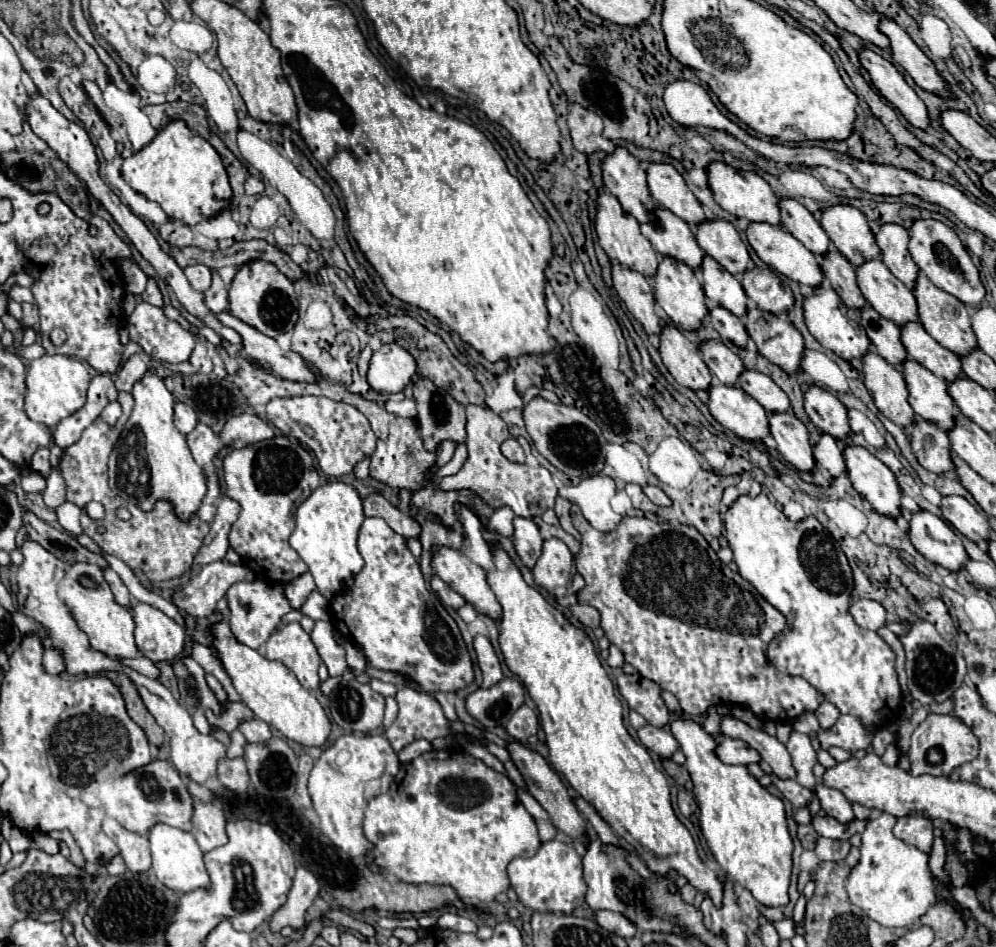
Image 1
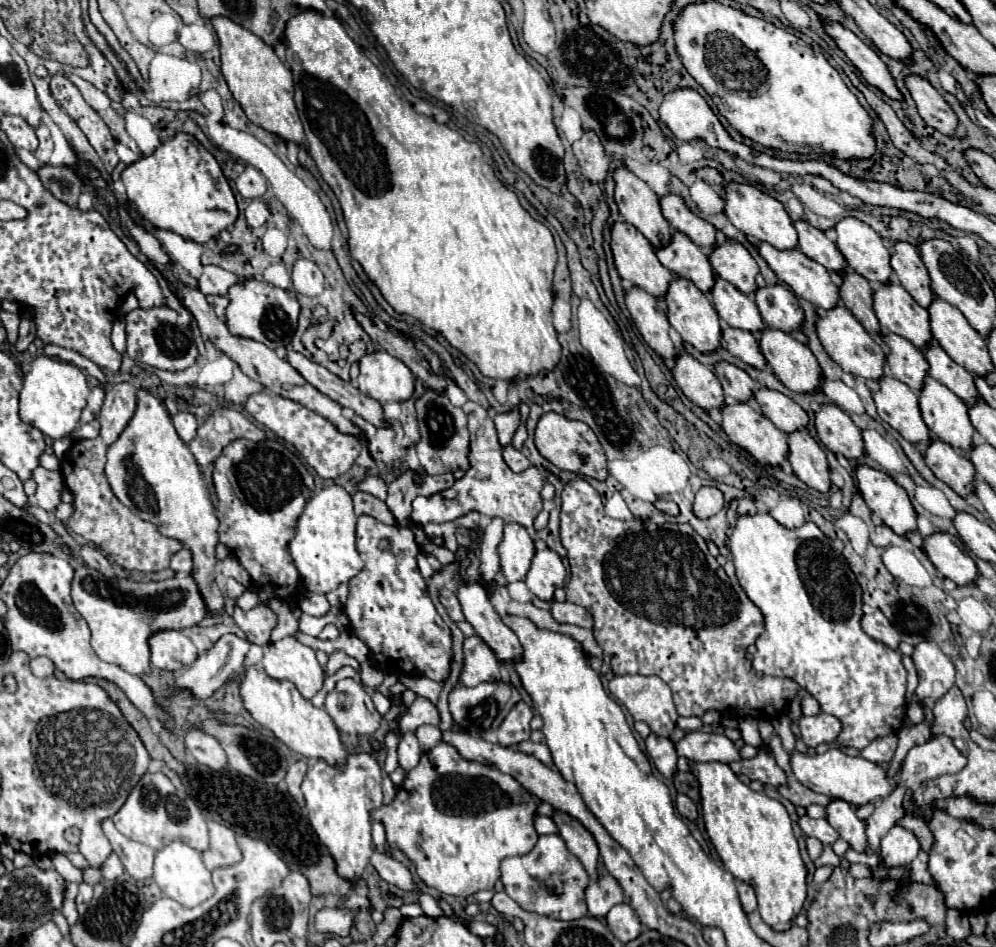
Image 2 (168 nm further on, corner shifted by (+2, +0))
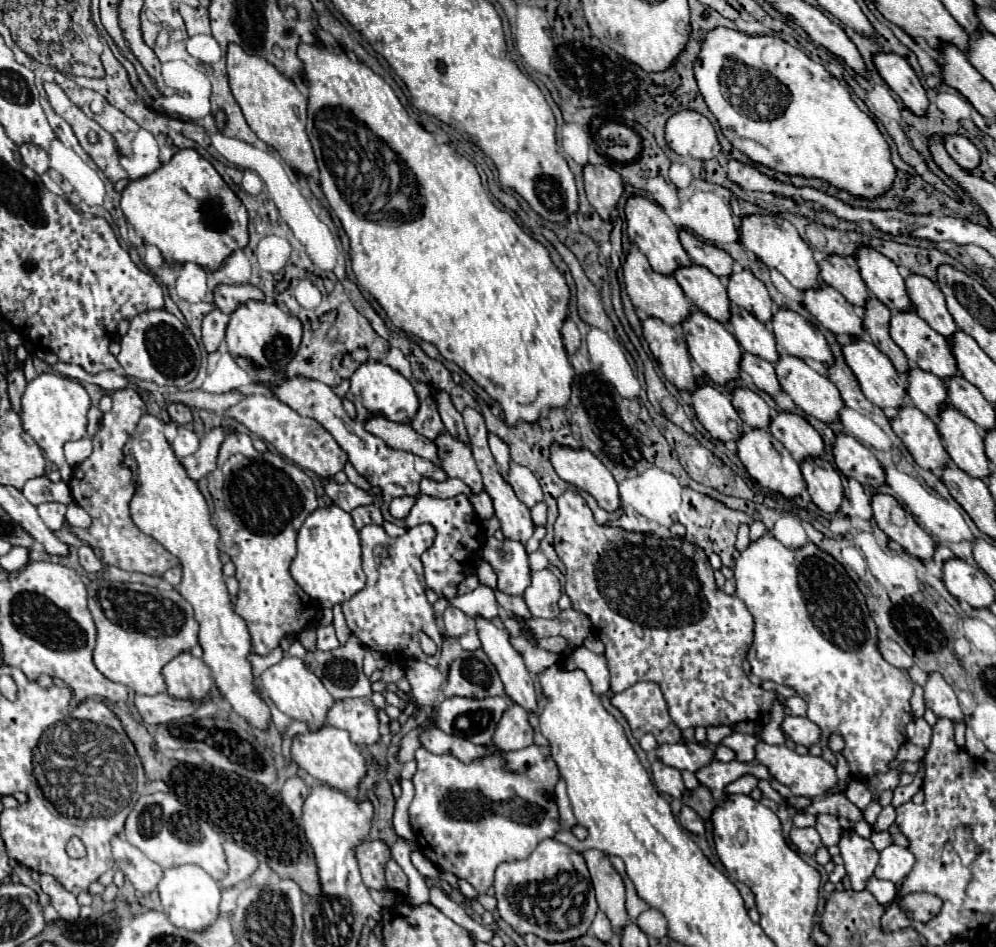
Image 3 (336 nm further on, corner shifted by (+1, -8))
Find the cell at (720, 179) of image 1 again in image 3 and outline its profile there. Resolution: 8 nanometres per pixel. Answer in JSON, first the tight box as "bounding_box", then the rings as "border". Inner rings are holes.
{"bounding_box":[739,213,819,291],"border":[[[759,213],[745,215],[741,217],[739,243],[749,251],[753,251],[767,267],[775,267],[781,275],[785,275],[787,281],[799,291],[819,285],[819,269],[813,259],[813,253],[787,219],[779,215],[759,215]]]}

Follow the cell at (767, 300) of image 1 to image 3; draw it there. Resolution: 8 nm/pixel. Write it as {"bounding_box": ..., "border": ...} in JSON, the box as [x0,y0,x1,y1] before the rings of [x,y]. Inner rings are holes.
{"bounding_box":[771,309,833,365],"border":[[[779,309],[771,317],[771,329],[779,353],[789,353],[799,359],[811,357],[823,365],[833,365],[833,355],[825,337],[819,335],[817,329],[799,313],[791,309]]]}

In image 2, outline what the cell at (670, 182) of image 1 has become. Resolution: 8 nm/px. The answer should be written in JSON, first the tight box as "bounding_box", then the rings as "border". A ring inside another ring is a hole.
{"bounding_box":[660,195,716,249],"border":[[[666,195],[666,197],[660,199],[660,205],[662,205],[664,217],[668,219],[668,223],[676,231],[690,237],[698,247],[704,247],[704,249],[714,249],[716,247],[716,229],[708,221],[696,217],[684,205],[682,197]]]}

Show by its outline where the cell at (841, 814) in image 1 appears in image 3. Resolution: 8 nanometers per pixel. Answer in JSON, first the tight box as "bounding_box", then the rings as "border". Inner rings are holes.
{"bounding_box":[839,827,879,891],"border":[[[847,827],[841,829],[839,849],[841,849],[841,857],[845,861],[847,875],[851,879],[851,887],[855,891],[865,889],[865,881],[873,875],[877,861],[879,861],[877,849],[873,847],[873,843],[869,839],[859,837],[853,829],[847,829]]]}

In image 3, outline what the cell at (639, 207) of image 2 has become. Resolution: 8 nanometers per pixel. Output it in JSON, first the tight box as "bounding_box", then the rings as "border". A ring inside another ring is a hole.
{"bounding_box":[625,195,691,275],"border":[[[643,195],[629,197],[627,203],[625,203],[625,215],[627,215],[627,235],[629,235],[629,239],[641,249],[641,253],[649,259],[653,269],[657,269],[659,273],[665,273],[665,275],[673,275],[673,271],[677,267],[691,265],[687,251],[679,243],[679,235],[677,235],[679,227],[671,223],[667,213],[655,201],[651,201],[649,197],[643,197]]]}

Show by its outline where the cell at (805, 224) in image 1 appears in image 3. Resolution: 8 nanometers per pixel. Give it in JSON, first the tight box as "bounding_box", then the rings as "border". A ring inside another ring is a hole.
{"bounding_box":[819,255,867,305],"border":[[[829,255],[827,259],[819,261],[819,275],[821,281],[835,287],[845,299],[853,305],[865,305],[867,287],[855,267],[851,267],[841,255]]]}

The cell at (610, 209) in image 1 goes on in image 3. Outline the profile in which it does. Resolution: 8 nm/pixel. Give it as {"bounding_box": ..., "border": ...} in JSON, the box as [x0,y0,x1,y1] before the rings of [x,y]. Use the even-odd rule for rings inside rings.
{"bounding_box":[623,249,691,325],"border":[[[631,249],[627,253],[627,259],[623,263],[623,281],[625,281],[625,289],[627,289],[629,299],[637,307],[635,311],[637,311],[639,319],[659,317],[667,325],[677,325],[677,323],[681,323],[685,319],[685,313],[689,313],[689,309],[691,309],[687,305],[687,299],[683,295],[683,289],[679,287],[679,283],[673,277],[669,277],[669,275],[657,273],[649,265],[647,257],[639,249]]]}

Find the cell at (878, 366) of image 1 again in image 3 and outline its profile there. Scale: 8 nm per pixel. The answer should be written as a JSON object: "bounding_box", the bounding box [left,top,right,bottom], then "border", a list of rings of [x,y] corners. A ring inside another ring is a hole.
{"bounding_box":[891,405,949,469],"border":[[[901,405],[891,427],[903,441],[915,463],[923,469],[941,469],[949,463],[949,455],[937,437],[935,423],[913,405]]]}

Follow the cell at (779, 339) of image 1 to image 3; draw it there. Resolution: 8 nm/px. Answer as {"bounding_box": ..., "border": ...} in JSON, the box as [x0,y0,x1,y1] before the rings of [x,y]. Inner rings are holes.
{"bounding_box":[775,355,841,423],"border":[[[779,355],[777,363],[775,363],[775,373],[777,379],[781,383],[781,389],[793,399],[793,403],[803,409],[807,415],[823,421],[823,423],[831,423],[837,419],[837,413],[841,411],[841,395],[837,391],[837,387],[823,375],[819,375],[817,371],[813,371],[803,359],[793,357],[793,355]]]}

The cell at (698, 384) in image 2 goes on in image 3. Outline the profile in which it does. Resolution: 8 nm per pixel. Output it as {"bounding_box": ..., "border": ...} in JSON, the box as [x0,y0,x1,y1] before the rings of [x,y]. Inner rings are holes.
{"bounding_box":[691,383,745,441],"border":[[[697,383],[697,389],[691,391],[693,411],[699,423],[711,433],[711,437],[725,441],[737,441],[745,425],[731,401],[715,387],[707,383]]]}

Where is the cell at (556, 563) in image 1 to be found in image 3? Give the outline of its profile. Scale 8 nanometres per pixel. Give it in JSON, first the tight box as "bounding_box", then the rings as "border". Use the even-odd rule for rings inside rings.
{"bounding_box":[525,571,561,619],"border":[[[535,571],[531,577],[531,585],[525,589],[525,603],[533,617],[547,617],[553,619],[561,611],[557,607],[557,601],[561,597],[561,585],[559,579],[549,571]]]}

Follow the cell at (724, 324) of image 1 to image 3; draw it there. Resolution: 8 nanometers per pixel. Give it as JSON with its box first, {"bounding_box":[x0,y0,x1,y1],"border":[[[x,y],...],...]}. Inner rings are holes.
{"bounding_box":[741,353,781,395],"border":[[[743,353],[741,369],[751,375],[753,383],[761,391],[765,391],[769,395],[775,395],[775,393],[781,391],[779,389],[779,381],[775,377],[775,369],[773,369],[773,365],[769,361],[765,361],[765,359],[757,357],[757,355],[751,355],[751,353]]]}

